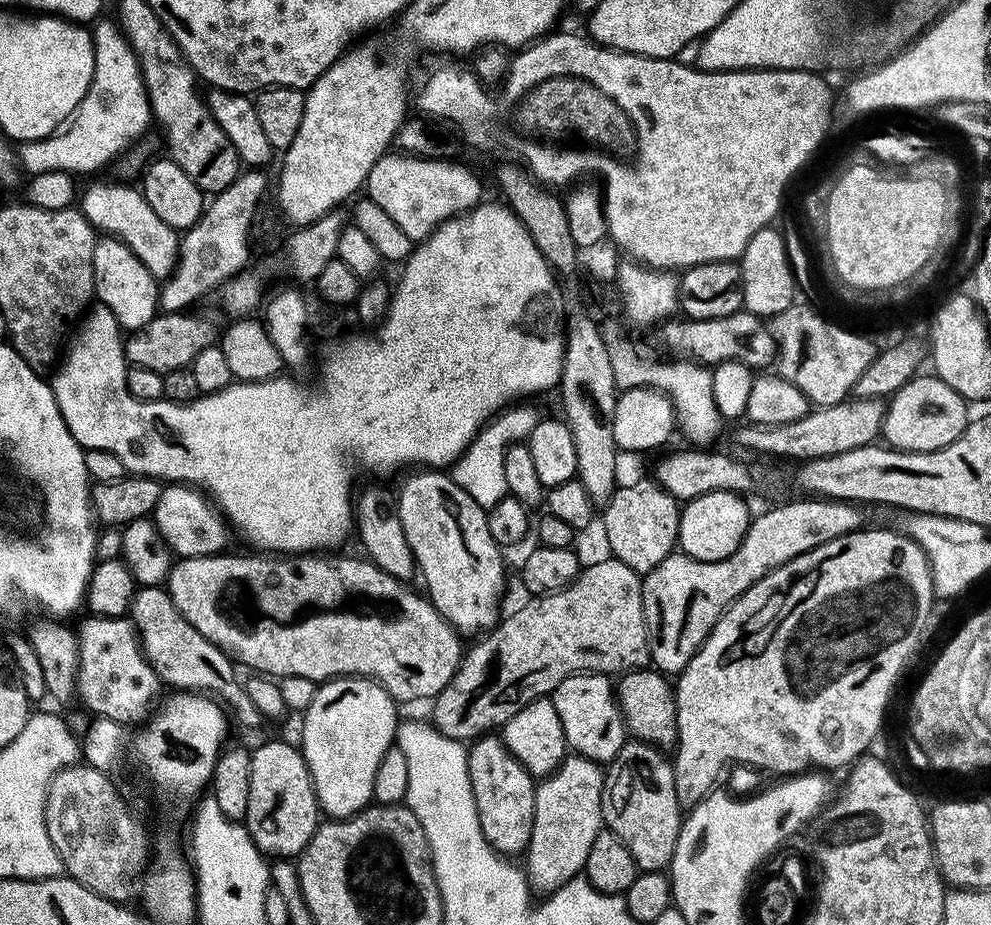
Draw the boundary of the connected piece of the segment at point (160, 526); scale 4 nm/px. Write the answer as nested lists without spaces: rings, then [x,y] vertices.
[[[168,482],[160,489],[160,497],[151,519],[155,520],[156,528],[167,542],[168,549],[180,558],[198,558],[199,556],[218,556],[225,551],[228,544],[230,525],[224,518],[223,512],[212,503],[211,499],[199,487],[190,484]]]

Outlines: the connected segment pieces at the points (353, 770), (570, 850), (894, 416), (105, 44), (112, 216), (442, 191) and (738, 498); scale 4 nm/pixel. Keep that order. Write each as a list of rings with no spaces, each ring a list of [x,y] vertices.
[[[346,676],[321,683],[314,702],[302,713],[304,761],[312,775],[320,811],[328,818],[352,816],[368,807],[374,790],[374,774],[382,754],[393,747],[398,719],[397,701],[367,676]]]
[[[568,754],[550,775],[537,783],[534,830],[526,849],[528,883],[533,889],[545,888],[543,891],[551,894],[583,873],[586,857],[590,854],[590,845],[604,828],[604,774],[605,769],[593,760]]]
[[[917,374],[887,401],[883,439],[888,439],[885,441],[901,452],[942,450],[942,446],[950,446],[950,442],[954,442],[964,432],[970,422],[968,408],[969,401],[960,396],[958,390],[950,390],[950,386],[946,386],[939,376]]]
[[[111,19],[103,20],[95,25],[97,28],[91,29],[94,78],[90,82],[90,90],[86,90],[86,98],[82,98],[63,130],[57,130],[41,140],[30,140],[19,145],[20,166],[29,177],[43,172],[96,172],[106,167],[115,156],[123,157],[133,147],[131,144],[147,130],[148,123],[153,123],[152,107],[138,58],[120,31],[119,23]]]
[[[92,184],[88,189],[81,191],[78,196],[79,211],[84,213],[97,233],[112,236],[120,240],[130,250],[134,250],[136,257],[150,270],[150,274],[163,282],[172,274],[176,260],[180,257],[181,237],[177,229],[166,226],[158,214],[154,214],[150,202],[146,202],[139,187],[128,184]]]
[[[399,150],[389,151],[374,162],[368,175],[366,196],[391,216],[413,242],[428,239],[435,228],[470,211],[485,199],[483,182],[466,165],[455,164],[447,158],[427,160],[409,156]]]
[[[711,492],[687,501],[680,509],[678,548],[681,553],[702,562],[730,558],[742,542],[750,523],[748,504],[743,495],[734,492]]]

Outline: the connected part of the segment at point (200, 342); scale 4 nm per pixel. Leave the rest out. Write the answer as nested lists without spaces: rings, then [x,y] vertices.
[[[161,311],[150,322],[146,322],[146,326],[135,329],[129,335],[132,337],[124,340],[125,361],[131,367],[143,366],[146,370],[154,370],[161,374],[189,367],[194,362],[194,358],[198,358],[200,351],[213,347],[218,340],[215,318],[196,311]]]

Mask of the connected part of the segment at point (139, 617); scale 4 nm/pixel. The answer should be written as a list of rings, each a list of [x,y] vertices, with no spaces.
[[[137,587],[130,609],[130,619],[136,627],[145,658],[165,685],[173,684],[173,689],[212,697],[231,713],[234,720],[236,715],[237,722],[244,728],[256,728],[262,724],[257,707],[254,702],[250,702],[250,694],[246,694],[239,679],[236,681],[237,669],[233,661],[229,660],[221,648],[214,646],[214,642],[202,638],[202,634],[198,634],[198,630],[194,630],[194,626],[186,622],[186,618],[182,618],[178,606],[174,606],[170,598],[167,587]]]

